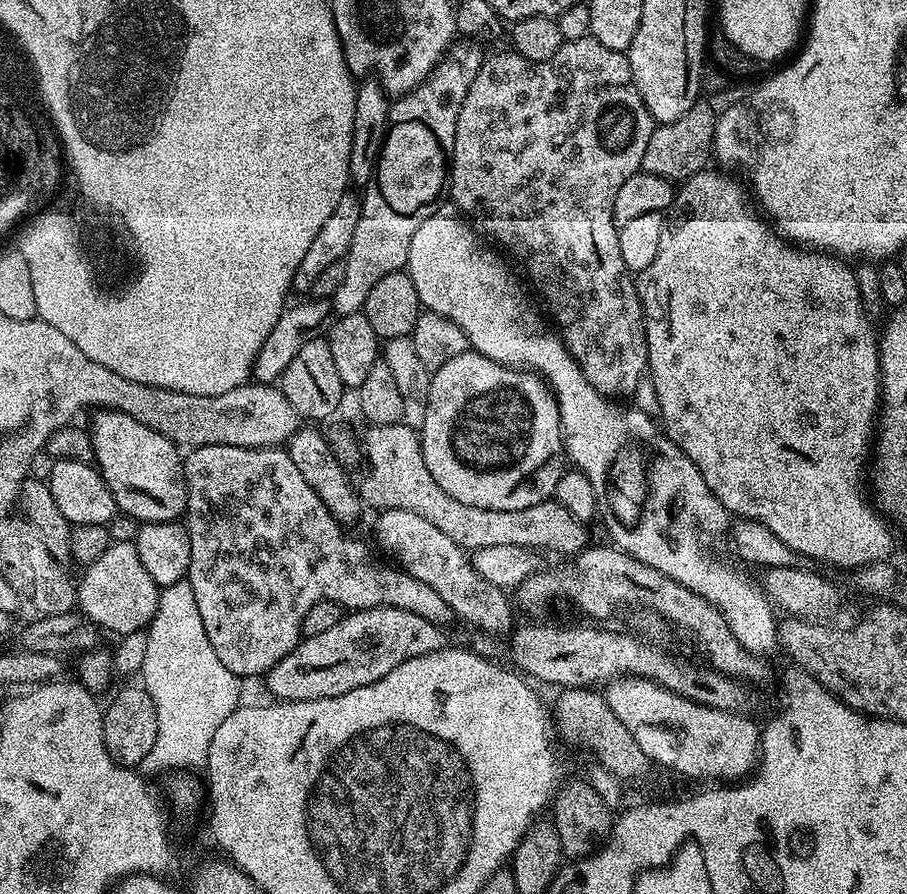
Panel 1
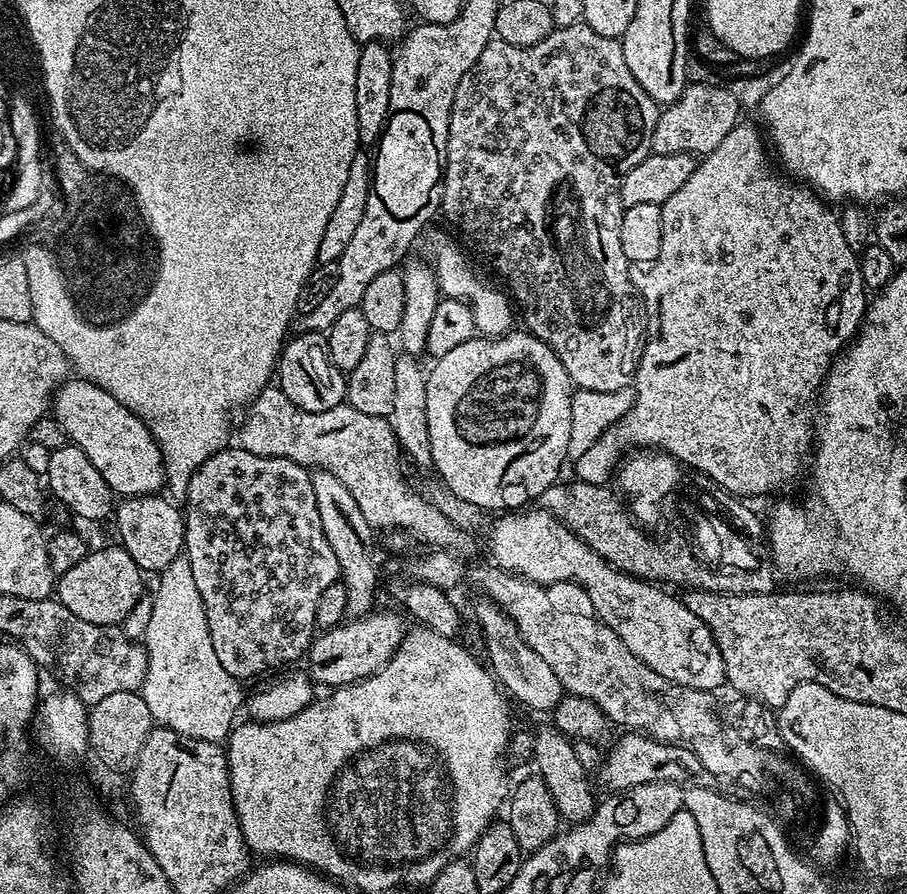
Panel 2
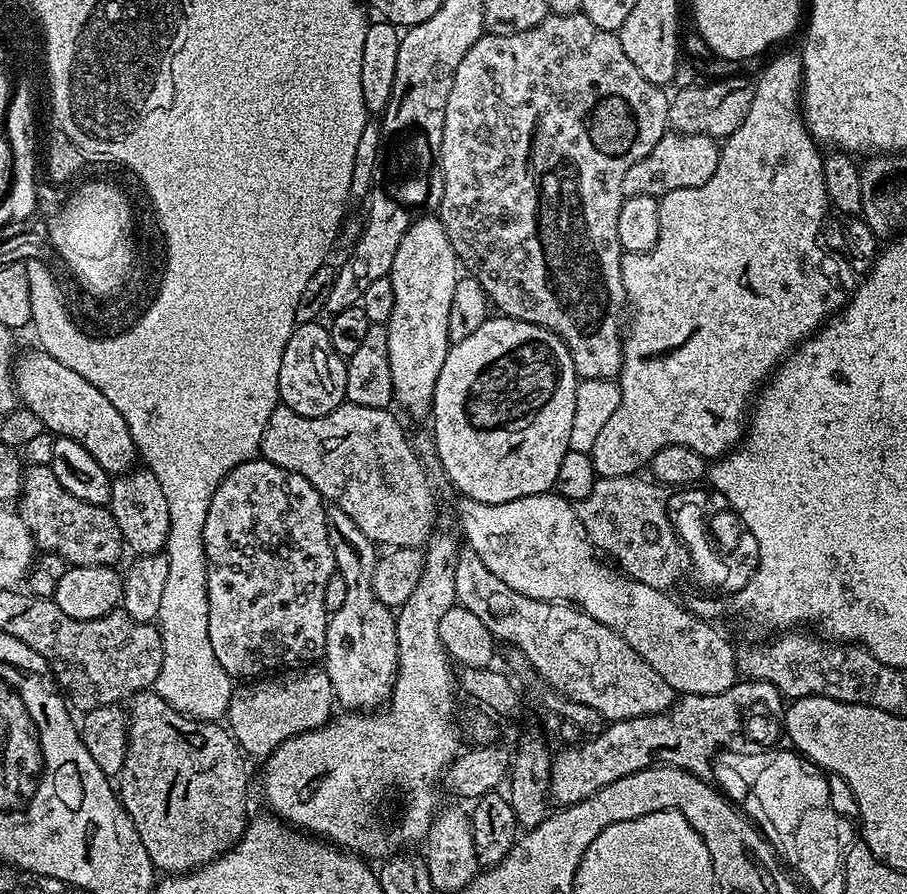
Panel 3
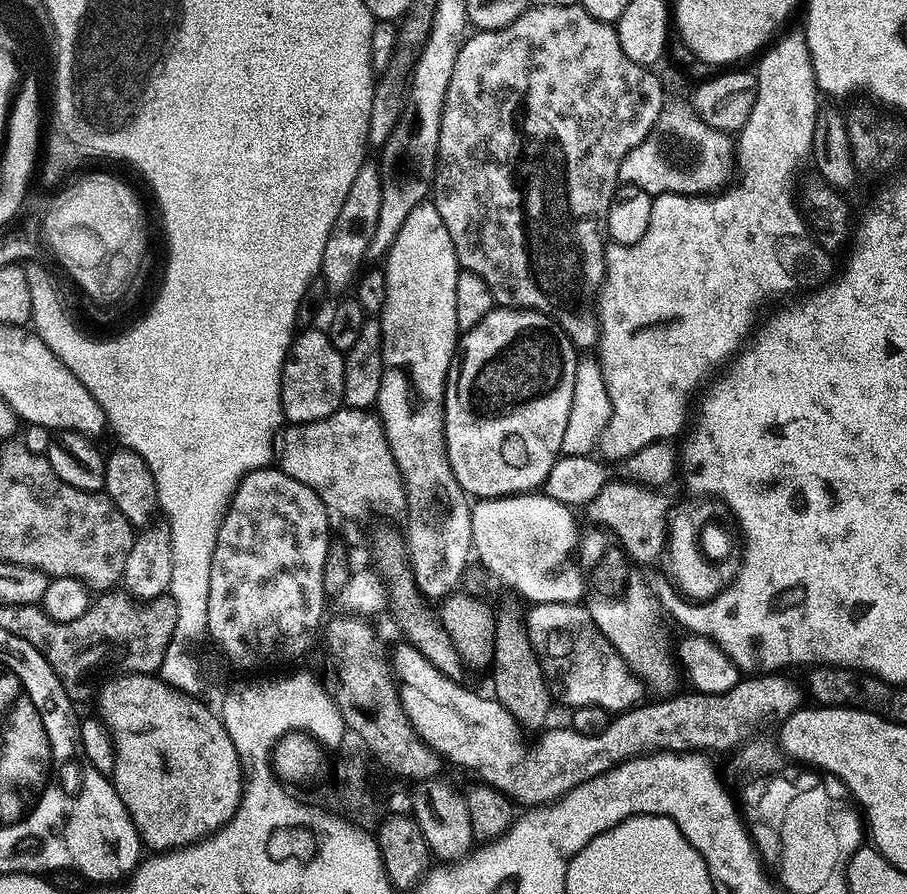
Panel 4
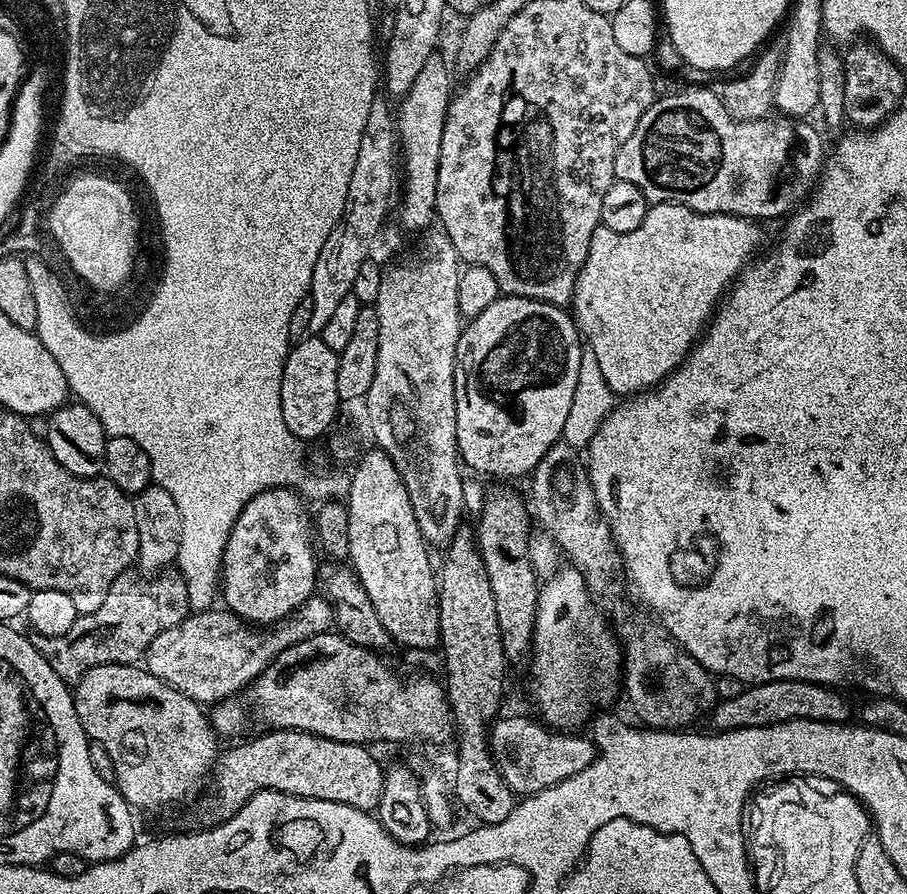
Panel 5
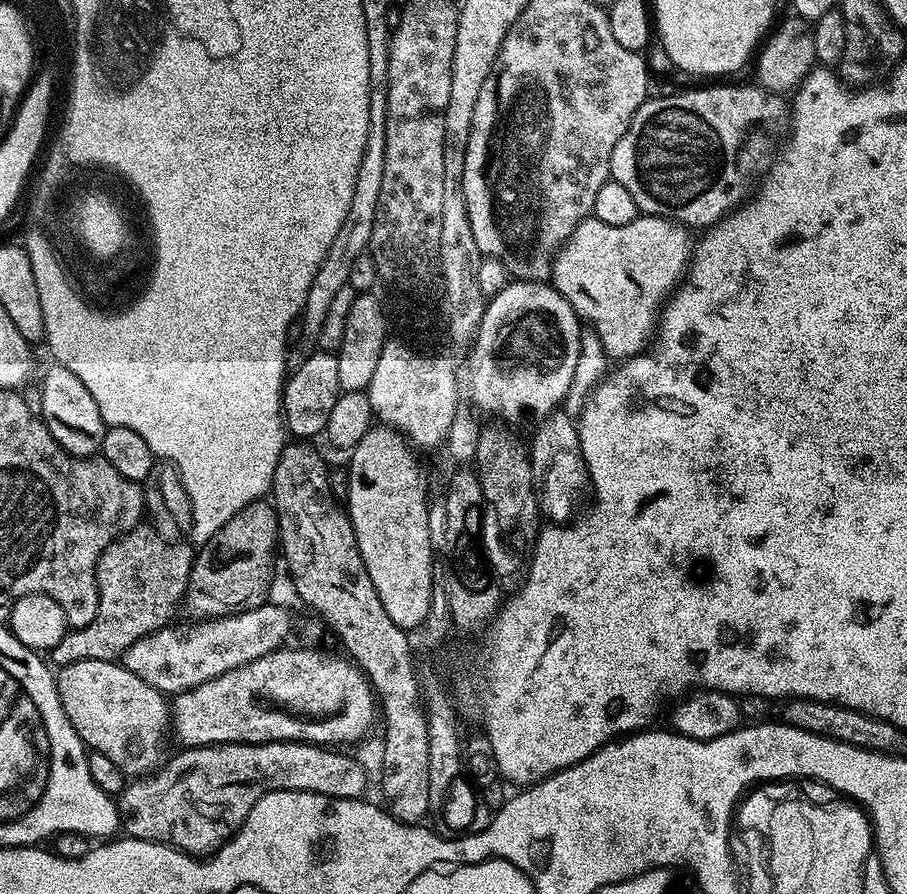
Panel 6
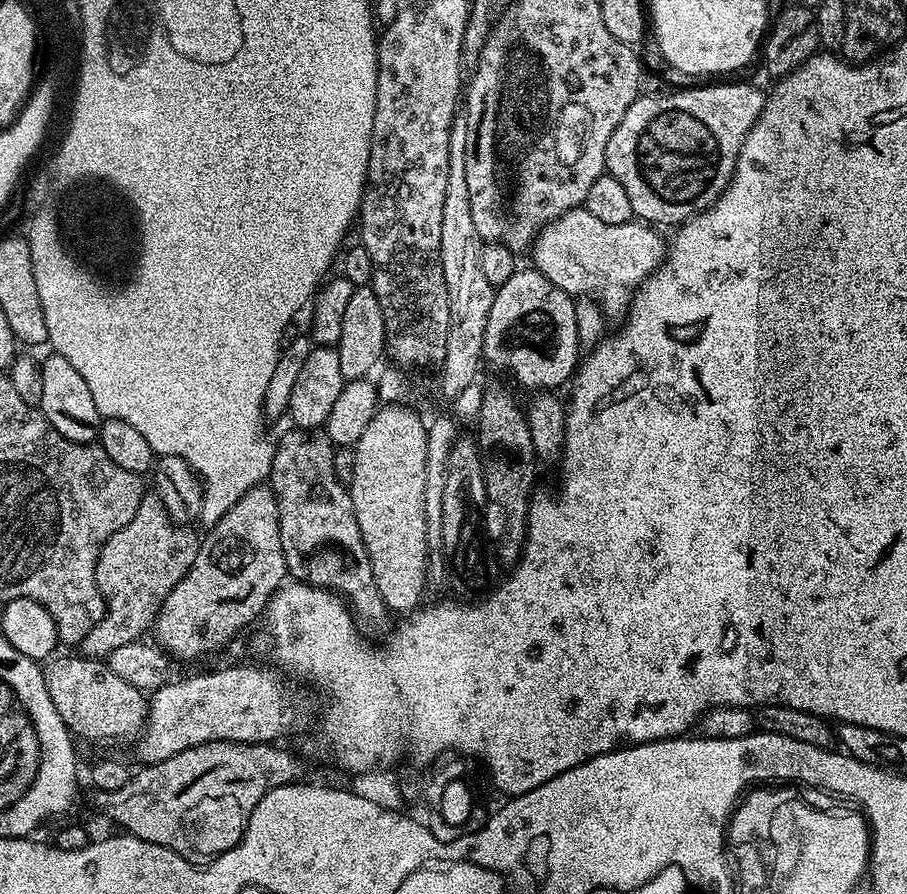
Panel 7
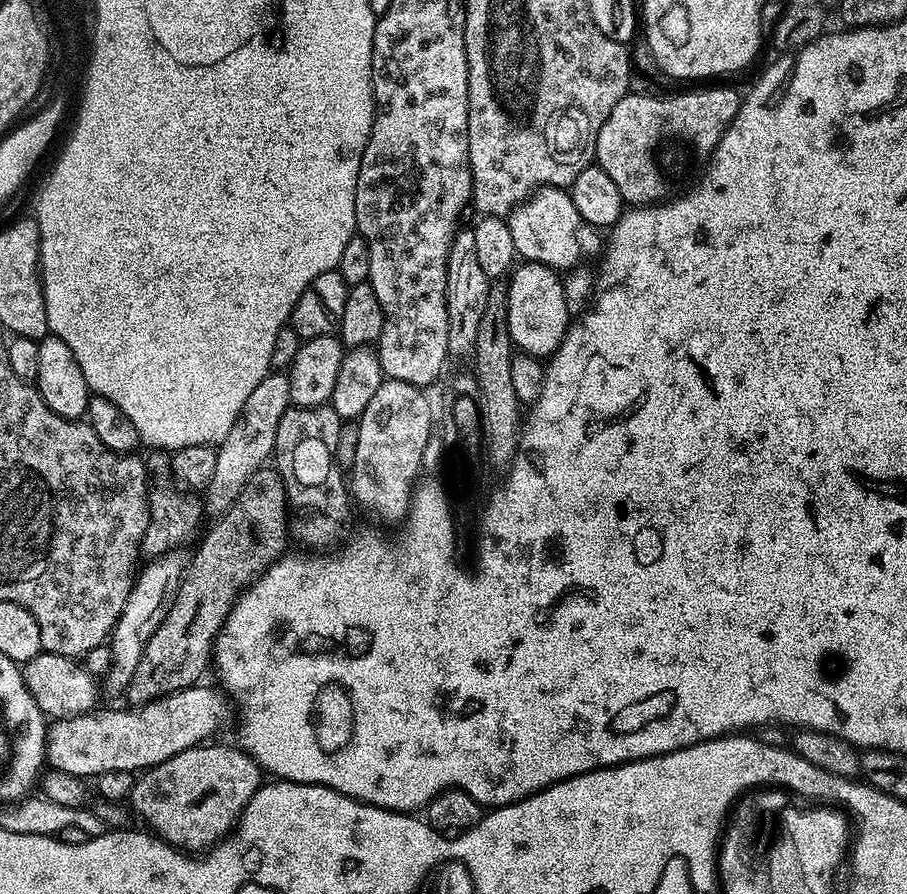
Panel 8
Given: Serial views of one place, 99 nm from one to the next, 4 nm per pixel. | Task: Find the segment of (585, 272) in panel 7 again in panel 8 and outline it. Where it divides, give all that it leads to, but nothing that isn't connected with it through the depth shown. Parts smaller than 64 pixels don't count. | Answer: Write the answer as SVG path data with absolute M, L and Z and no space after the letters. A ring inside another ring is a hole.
M550 187L540 189L524 204L518 206L507 217L507 222L510 226L510 235L514 237L514 250L521 261L544 264L557 270L572 270L581 263L582 221L578 210L574 210L571 195L565 189Z

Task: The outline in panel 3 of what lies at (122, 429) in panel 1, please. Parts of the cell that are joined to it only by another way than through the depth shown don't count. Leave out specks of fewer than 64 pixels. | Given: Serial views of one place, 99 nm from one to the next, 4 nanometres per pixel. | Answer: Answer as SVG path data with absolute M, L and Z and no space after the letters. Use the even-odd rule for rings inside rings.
M35 351L24 352L21 356L19 353L14 360L14 392L17 397L20 395L19 403L38 414L47 431L86 446L86 450L90 450L90 454L104 472L119 474L129 471L137 463L138 453L134 438L126 426L126 418L122 418L122 414L118 414L118 410L114 410L114 405L106 399L106 394L102 394L98 386L90 386L90 382L86 382L82 374L74 374L70 366L62 366L62 362L58 362L58 358L54 358L49 352Z

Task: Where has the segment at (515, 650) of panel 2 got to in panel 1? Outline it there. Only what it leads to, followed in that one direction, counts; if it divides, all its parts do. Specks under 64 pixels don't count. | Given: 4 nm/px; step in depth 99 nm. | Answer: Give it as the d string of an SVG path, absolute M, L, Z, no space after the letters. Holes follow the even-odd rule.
M388 508L383 509L377 516L374 536L379 546L390 556L388 558L404 572L433 587L445 599L457 619L462 618L472 625L470 627L481 632L506 634L513 629L514 608L507 591L482 578L473 568L465 549L457 546L456 542L451 541L426 518L408 510Z

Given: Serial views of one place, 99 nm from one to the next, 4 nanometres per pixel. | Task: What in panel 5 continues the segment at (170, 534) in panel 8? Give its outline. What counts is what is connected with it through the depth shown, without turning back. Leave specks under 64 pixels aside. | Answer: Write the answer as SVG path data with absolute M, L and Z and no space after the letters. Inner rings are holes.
M129 570L112 583L102 606L98 606L96 612L85 616L77 615L74 626L70 626L67 634L33 635L31 641L42 658L46 658L50 670L54 670L54 674L58 674L58 678L62 678L65 684L72 686L82 678L82 674L86 674L86 670L94 666L135 665L158 634L178 626L189 615L186 582L179 571L165 570L151 578L145 578Z

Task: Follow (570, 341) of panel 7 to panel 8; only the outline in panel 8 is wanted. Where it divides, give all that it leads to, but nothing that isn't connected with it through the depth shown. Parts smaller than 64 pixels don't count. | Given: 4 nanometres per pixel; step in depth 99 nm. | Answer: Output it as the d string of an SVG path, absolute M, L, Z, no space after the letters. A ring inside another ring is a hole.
M521 263L511 273L507 286L508 329L513 345L526 356L551 357L558 350L570 327L564 297L564 282L557 269L548 268L544 264Z

